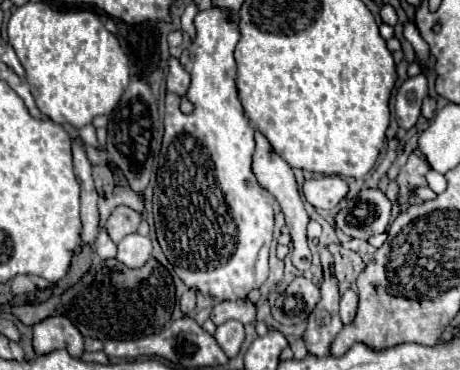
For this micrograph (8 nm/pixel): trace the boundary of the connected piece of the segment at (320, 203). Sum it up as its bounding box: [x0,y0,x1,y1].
[303,175,349,209]

